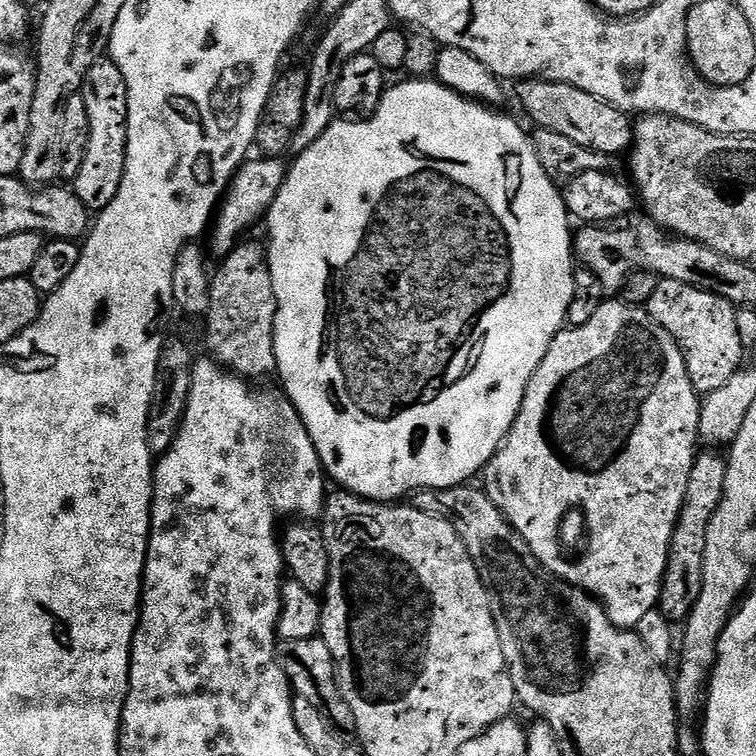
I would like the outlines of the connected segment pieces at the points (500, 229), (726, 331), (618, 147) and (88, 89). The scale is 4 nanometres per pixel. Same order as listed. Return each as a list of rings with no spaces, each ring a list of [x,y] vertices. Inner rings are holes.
[[[408,78],[405,84],[396,84],[387,89],[375,112],[367,118],[337,118],[332,125],[310,147],[295,157],[296,161],[290,164],[284,177],[284,185],[278,190],[278,194],[272,203],[272,209],[267,214],[268,240],[266,239],[266,251],[268,253],[268,269],[272,275],[272,295],[276,301],[276,321],[274,322],[274,350],[276,351],[276,372],[284,383],[283,395],[291,400],[298,410],[310,438],[320,455],[320,462],[329,477],[337,480],[341,489],[347,490],[356,496],[362,496],[365,500],[378,500],[381,502],[399,501],[399,496],[407,497],[426,488],[458,488],[469,483],[472,475],[483,473],[495,456],[512,424],[516,420],[518,410],[522,406],[522,398],[526,394],[526,386],[538,370],[542,358],[546,358],[546,350],[550,350],[550,342],[565,327],[568,319],[568,307],[570,298],[574,294],[576,285],[576,272],[572,268],[574,263],[573,239],[574,232],[568,229],[570,217],[568,207],[564,204],[561,189],[548,177],[538,154],[532,145],[531,135],[520,129],[516,120],[503,116],[500,110],[493,110],[475,100],[468,100],[465,96],[459,96],[454,90],[442,86],[434,78]]]
[[[661,279],[650,294],[646,311],[655,324],[662,326],[662,330],[666,330],[670,338],[674,338],[680,353],[684,355],[686,370],[690,374],[690,382],[697,394],[722,390],[722,386],[726,386],[726,382],[730,382],[730,378],[734,378],[734,374],[739,372],[745,363],[746,347],[739,337],[736,321],[738,308],[726,298],[706,290],[694,290],[694,286],[683,285],[682,282]]]
[[[539,78],[519,81],[515,88],[525,114],[533,120],[536,128],[554,130],[554,134],[562,134],[578,142],[578,146],[586,146],[586,150],[601,152],[609,158],[615,158],[619,152],[627,153],[632,148],[634,124],[629,113],[594,98],[594,94],[586,94],[586,90],[578,90],[573,84]]]
[[[101,58],[86,70],[82,95],[86,102],[86,114],[90,120],[90,138],[86,142],[86,158],[78,166],[78,174],[70,181],[70,190],[87,208],[89,213],[99,214],[122,186],[122,174],[126,170],[126,142],[128,141],[128,87],[122,70],[110,58]]]

